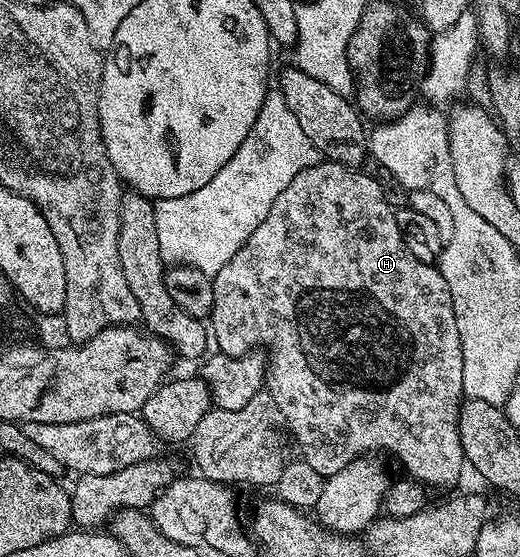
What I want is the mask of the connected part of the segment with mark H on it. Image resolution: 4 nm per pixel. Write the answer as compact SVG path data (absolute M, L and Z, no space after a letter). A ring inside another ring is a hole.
M322 159L318 165L307 167L307 171L299 171L299 175L295 175L295 179L291 179L290 185L279 194L279 199L275 199L275 203L271 203L271 211L267 211L267 219L263 219L263 223L259 223L259 227L255 227L255 231L251 231L251 239L247 239L247 243L243 243L243 247L239 247L239 251L235 251L235 255L231 255L231 260L223 266L223 271L219 271L214 275L213 290L215 291L215 303L213 304L213 312L211 314L211 322L213 321L213 329L211 325L211 337L215 345L217 345L216 348L220 352L232 357L243 357L247 353L260 349L264 350L267 354L267 372L264 388L267 390L269 397L275 399L284 424L288 428L289 425L293 428L293 437L297 440L298 447L301 448L300 456L320 477L327 478L339 471L343 471L343 467L347 467L356 457L368 454L370 451L377 451L373 449L386 449L387 452L394 453L405 464L405 469L409 472L406 474L412 480L420 481L426 487L432 487L432 485L453 485L460 479L461 472L466 472L467 462L463 455L463 443L459 441L459 411L461 410L461 402L465 397L465 388L463 387L463 343L459 343L459 323L455 319L455 307L451 299L451 291L447 287L447 279L443 279L441 270L436 264L420 261L409 250L397 222L394 206L387 203L387 199L383 195L381 182L376 181L370 173L352 165L340 165L337 161L330 161L328 159ZM333 385L337 385L337 393L332 389Z

